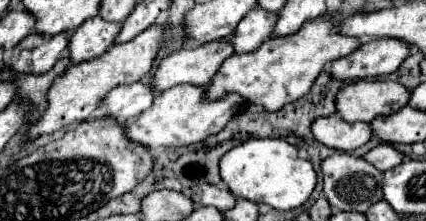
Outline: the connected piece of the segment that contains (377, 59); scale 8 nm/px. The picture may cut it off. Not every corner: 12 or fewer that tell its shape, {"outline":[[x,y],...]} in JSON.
{"outline":[[375,39],[331,63],[335,81],[393,73],[409,55],[399,39]]}

